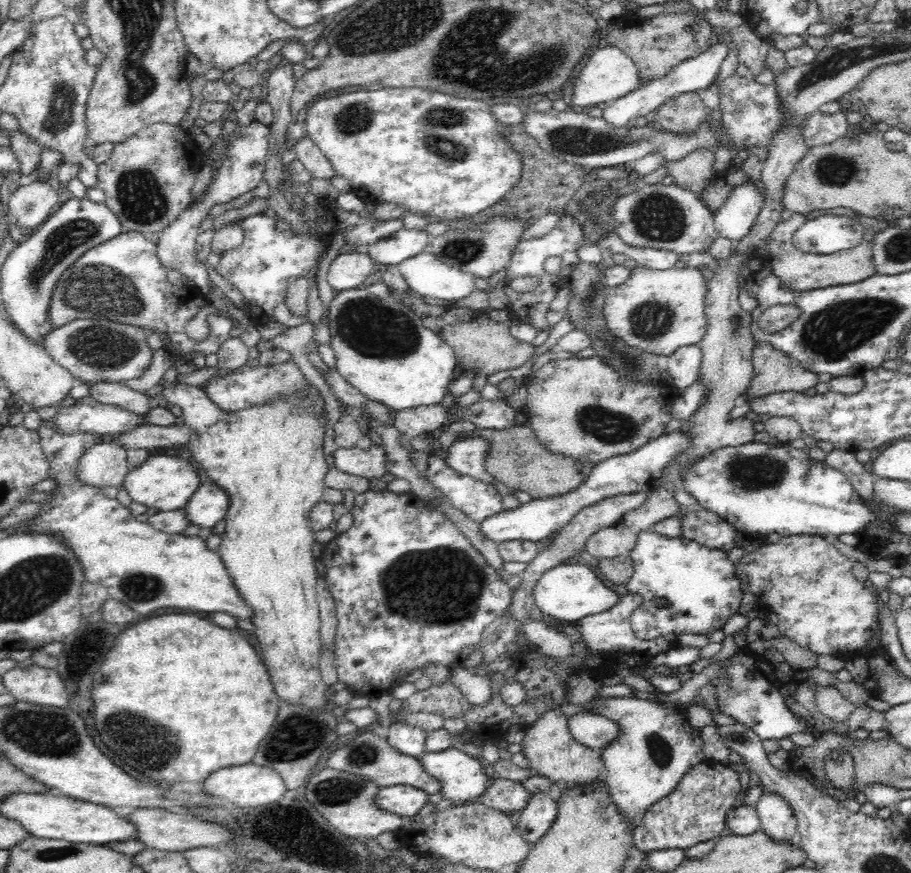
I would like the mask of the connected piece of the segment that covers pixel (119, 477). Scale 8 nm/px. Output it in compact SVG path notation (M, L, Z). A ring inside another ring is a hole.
M119 443L94 444L78 460L78 481L90 486L120 487L130 472L128 452Z

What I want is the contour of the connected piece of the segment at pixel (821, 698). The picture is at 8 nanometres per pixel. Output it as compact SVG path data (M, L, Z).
M822 686L816 690L816 706L834 722L845 722L856 710L856 704L844 698L834 686Z

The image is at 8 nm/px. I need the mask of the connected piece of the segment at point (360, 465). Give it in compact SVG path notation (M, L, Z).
M370 446L368 450L358 447L338 448L329 459L339 472L368 480L382 479L386 476L386 451L384 446Z

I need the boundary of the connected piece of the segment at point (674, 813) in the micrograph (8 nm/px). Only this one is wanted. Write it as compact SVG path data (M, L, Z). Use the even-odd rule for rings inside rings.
M706 760L692 766L676 788L655 802L633 830L633 843L644 853L657 850L689 849L700 842L726 833L726 817L741 800L740 775L722 762Z

